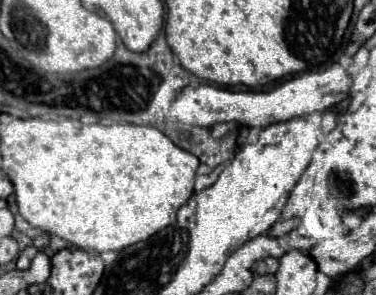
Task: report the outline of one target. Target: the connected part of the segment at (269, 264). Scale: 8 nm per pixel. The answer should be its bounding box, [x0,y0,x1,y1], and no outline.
[251,257,279,275]

